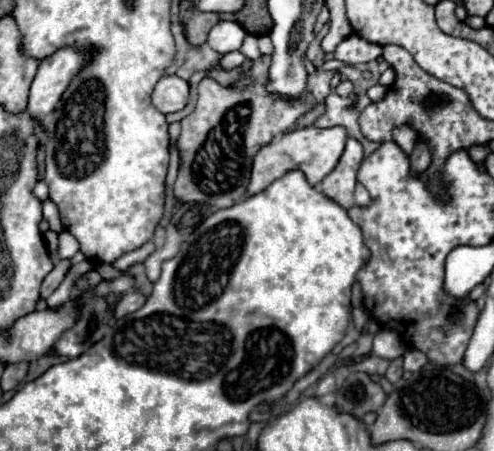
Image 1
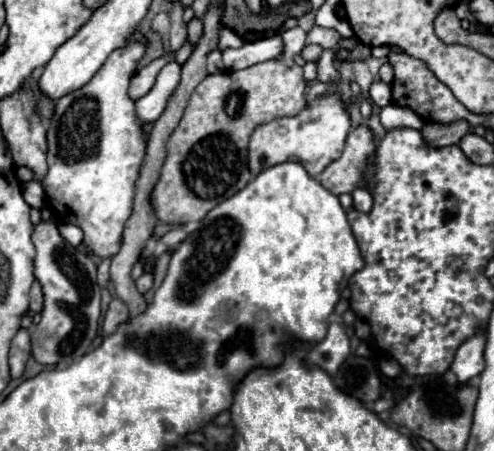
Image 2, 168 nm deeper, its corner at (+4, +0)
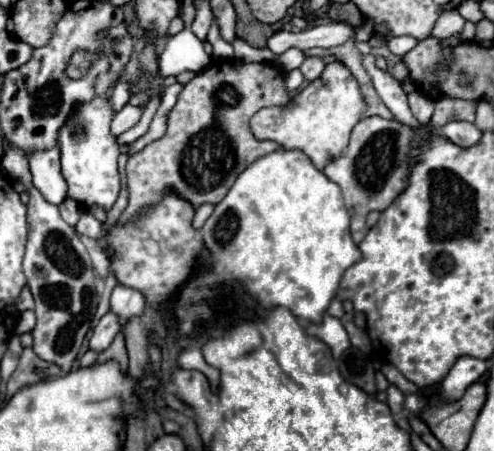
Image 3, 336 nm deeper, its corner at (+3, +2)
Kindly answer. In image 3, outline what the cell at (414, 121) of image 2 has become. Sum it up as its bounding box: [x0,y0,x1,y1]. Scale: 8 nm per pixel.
[409,91,435,125]

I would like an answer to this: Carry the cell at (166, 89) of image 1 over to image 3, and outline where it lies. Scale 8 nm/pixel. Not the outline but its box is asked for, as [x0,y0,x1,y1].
[111,105,143,135]

